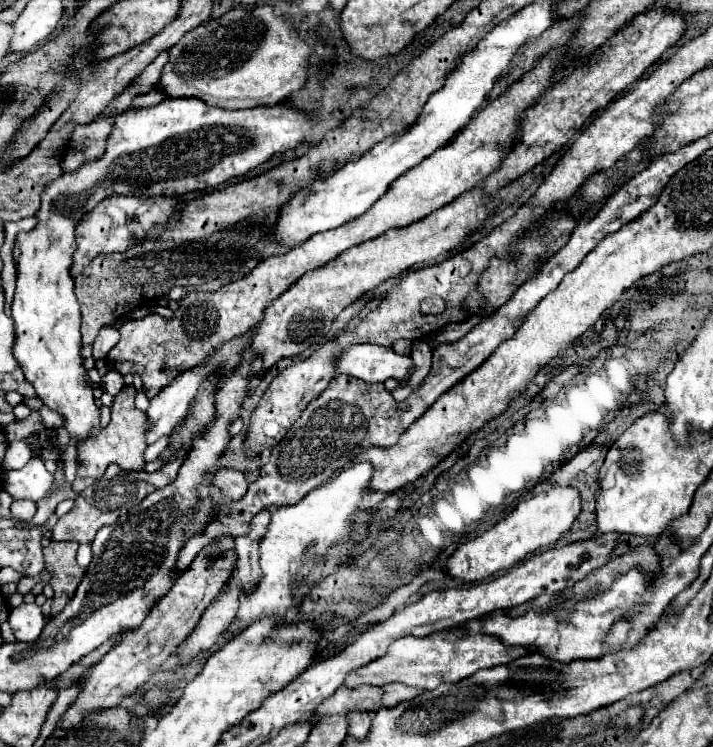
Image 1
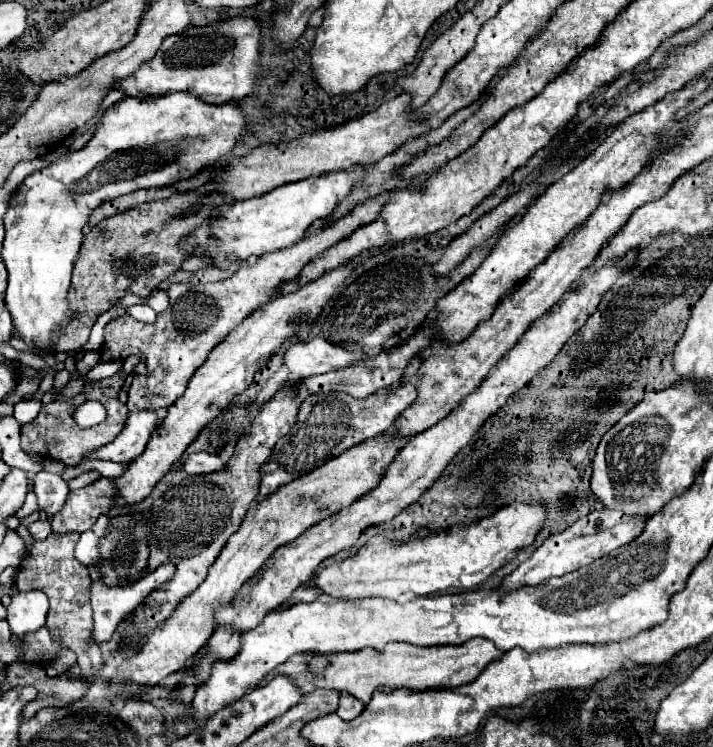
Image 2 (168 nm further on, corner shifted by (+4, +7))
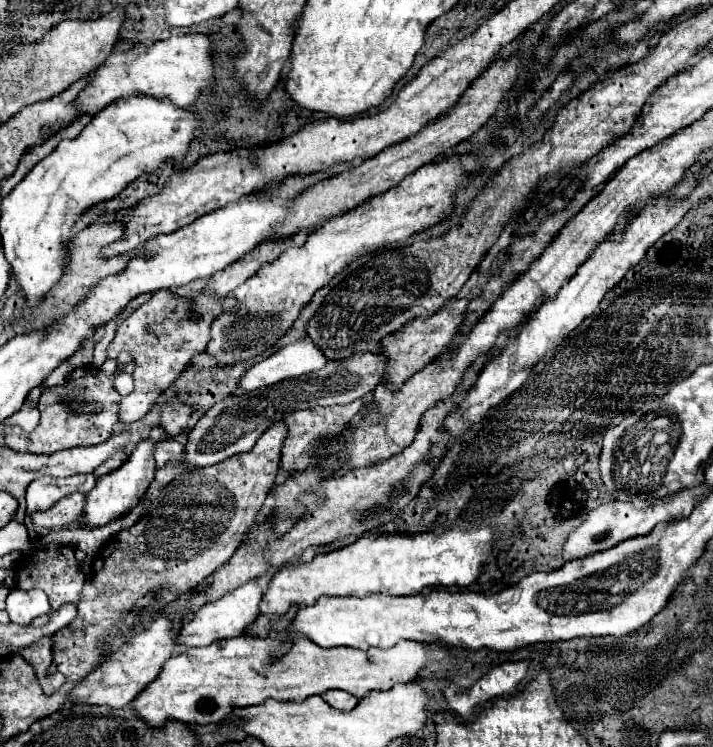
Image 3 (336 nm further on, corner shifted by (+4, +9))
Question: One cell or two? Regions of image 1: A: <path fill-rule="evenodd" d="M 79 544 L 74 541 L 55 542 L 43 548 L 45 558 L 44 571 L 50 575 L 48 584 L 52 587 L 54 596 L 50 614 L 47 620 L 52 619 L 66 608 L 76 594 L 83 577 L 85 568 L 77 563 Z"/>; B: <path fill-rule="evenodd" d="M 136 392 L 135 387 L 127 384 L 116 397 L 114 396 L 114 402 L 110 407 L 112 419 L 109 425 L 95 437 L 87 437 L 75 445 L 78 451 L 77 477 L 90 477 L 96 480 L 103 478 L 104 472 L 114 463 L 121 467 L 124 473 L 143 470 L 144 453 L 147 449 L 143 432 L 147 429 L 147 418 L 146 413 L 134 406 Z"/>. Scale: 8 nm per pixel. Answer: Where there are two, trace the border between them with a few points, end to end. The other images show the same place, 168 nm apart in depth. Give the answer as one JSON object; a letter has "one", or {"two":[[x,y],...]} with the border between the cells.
{"A":"one","B":"one"}

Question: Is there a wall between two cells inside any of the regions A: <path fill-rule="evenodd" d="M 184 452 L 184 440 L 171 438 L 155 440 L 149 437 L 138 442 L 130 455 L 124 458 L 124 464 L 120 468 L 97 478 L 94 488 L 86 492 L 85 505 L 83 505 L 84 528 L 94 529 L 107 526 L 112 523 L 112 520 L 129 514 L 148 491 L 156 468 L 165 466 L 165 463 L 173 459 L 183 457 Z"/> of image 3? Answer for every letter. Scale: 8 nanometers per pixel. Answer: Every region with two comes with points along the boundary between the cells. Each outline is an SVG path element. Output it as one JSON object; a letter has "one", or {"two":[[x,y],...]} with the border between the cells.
{"A":{"two":[[159,441],[153,446],[153,462],[156,467]]}}

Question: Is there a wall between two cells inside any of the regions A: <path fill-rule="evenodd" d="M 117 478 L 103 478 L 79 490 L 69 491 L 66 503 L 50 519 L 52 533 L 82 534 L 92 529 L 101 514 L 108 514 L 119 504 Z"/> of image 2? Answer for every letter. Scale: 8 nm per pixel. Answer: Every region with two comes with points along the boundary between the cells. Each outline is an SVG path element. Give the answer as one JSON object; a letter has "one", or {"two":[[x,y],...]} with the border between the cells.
{"A":"one"}

